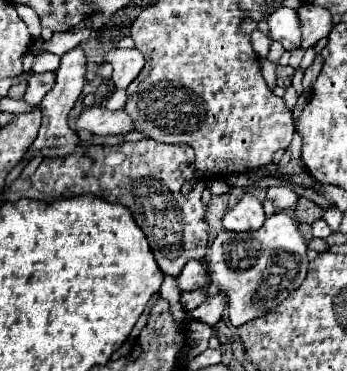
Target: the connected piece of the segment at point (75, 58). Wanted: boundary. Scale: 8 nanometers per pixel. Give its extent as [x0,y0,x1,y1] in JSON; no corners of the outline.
[28,47,86,157]

